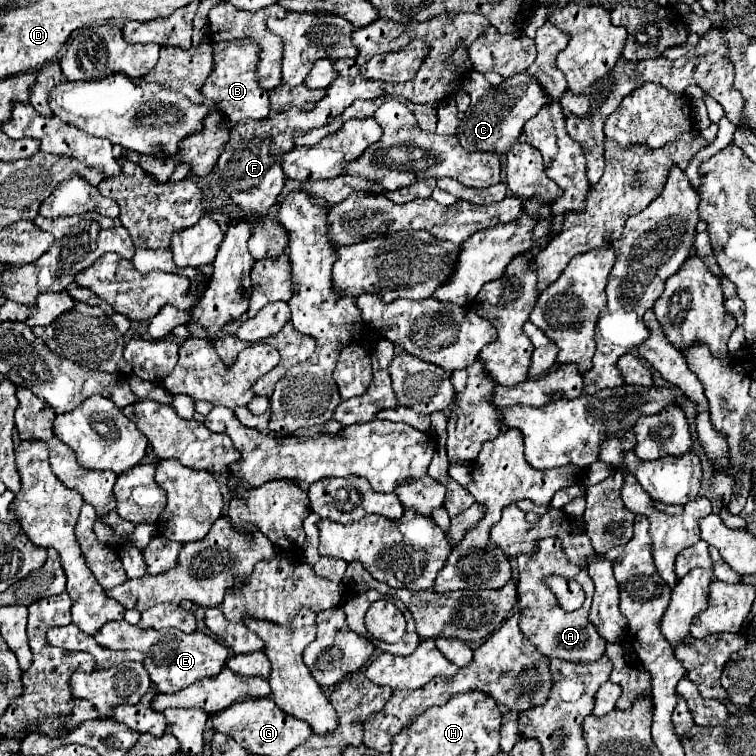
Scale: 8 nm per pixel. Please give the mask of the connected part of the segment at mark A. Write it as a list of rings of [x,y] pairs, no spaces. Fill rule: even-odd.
[[[538,539],[536,547],[530,555],[518,555],[518,569],[520,569],[520,583],[518,583],[518,609],[520,609],[520,629],[530,639],[530,643],[546,657],[558,657],[564,661],[594,661],[602,657],[606,651],[606,641],[598,635],[594,625],[588,621],[588,611],[592,604],[594,583],[590,575],[580,565],[568,561],[562,543],[558,539]],[[548,575],[562,575],[566,579],[574,579],[582,585],[586,593],[586,601],[580,609],[566,613],[558,605],[556,597],[546,589],[544,577]]]

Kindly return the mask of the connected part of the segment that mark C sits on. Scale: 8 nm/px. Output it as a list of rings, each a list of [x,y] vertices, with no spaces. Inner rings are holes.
[[[470,71],[464,81],[464,91],[470,93],[472,103],[462,123],[458,125],[456,133],[458,133],[460,145],[470,151],[494,151],[494,153],[508,151],[518,141],[524,123],[552,101],[546,95],[544,87],[528,73],[520,73],[510,79],[504,79],[504,83],[498,87],[486,85],[484,89],[484,75]]]

